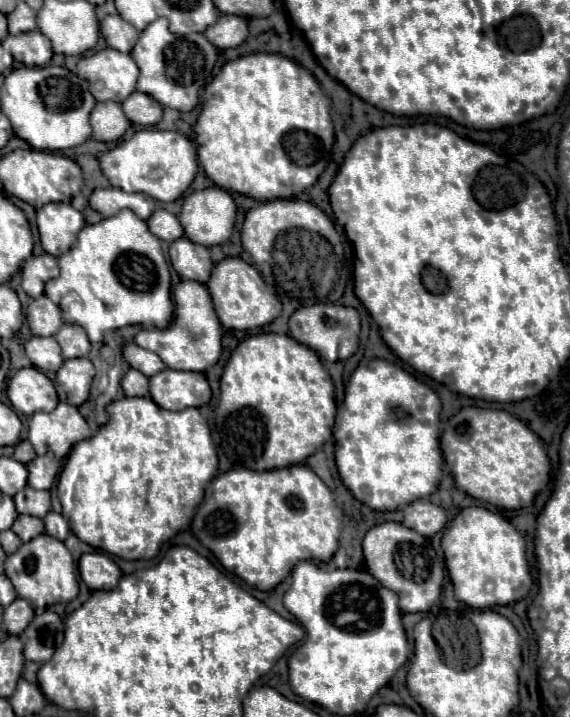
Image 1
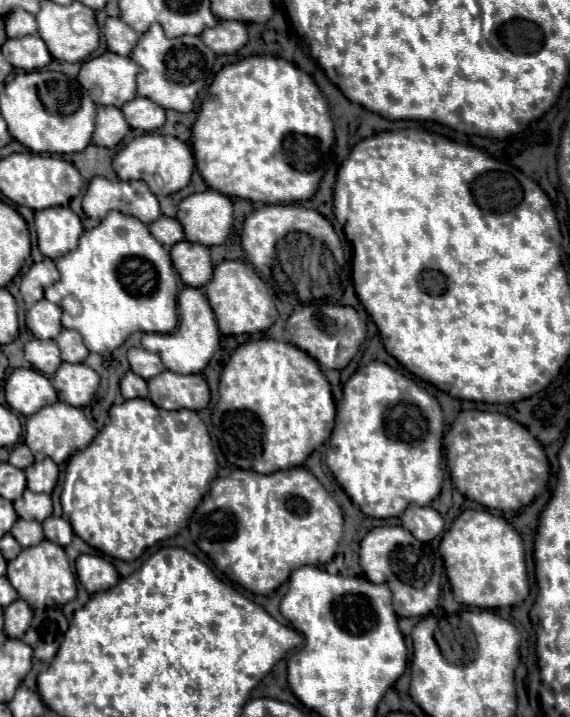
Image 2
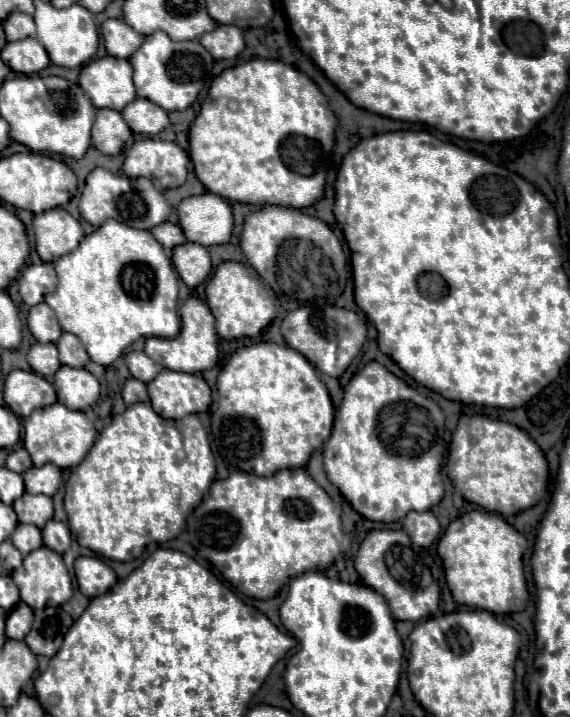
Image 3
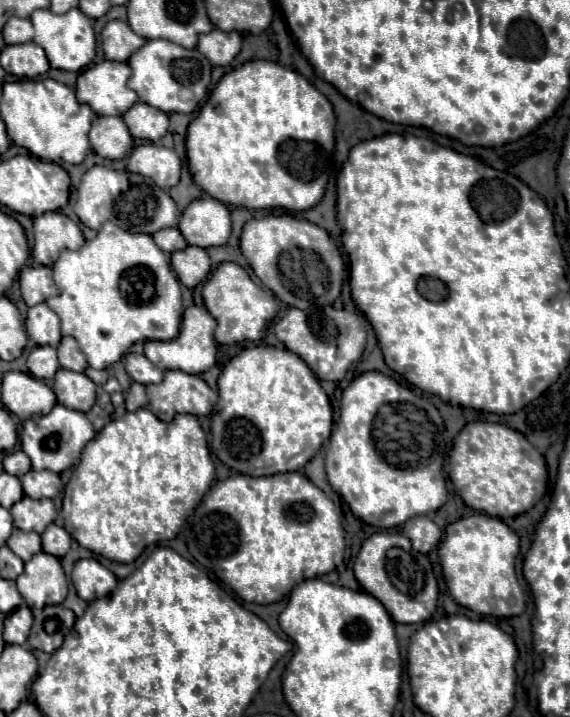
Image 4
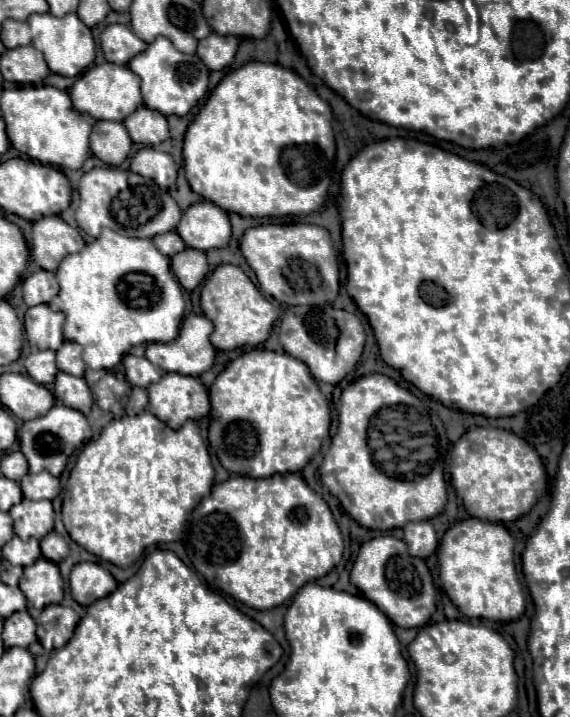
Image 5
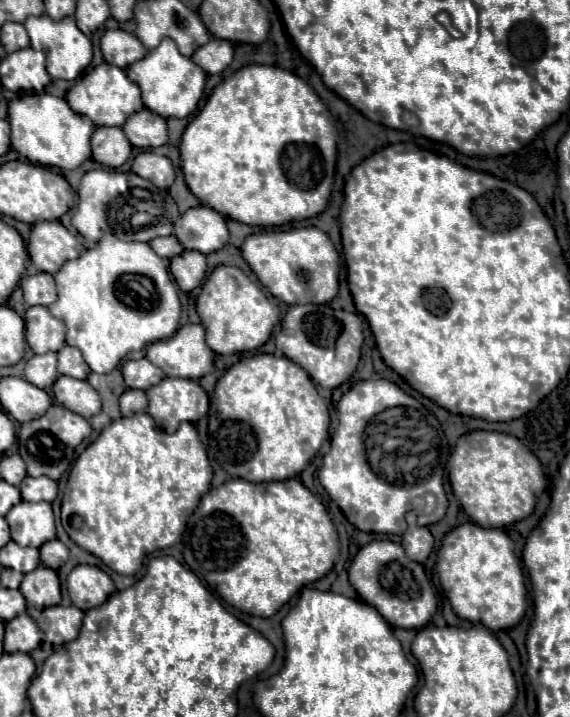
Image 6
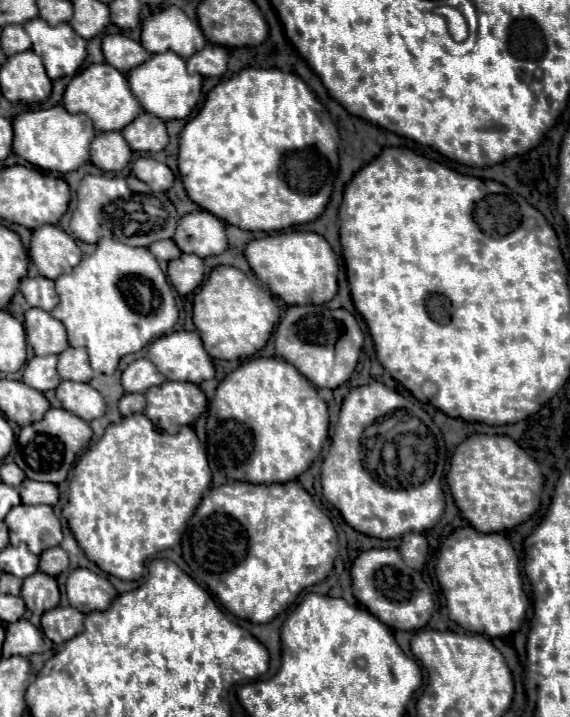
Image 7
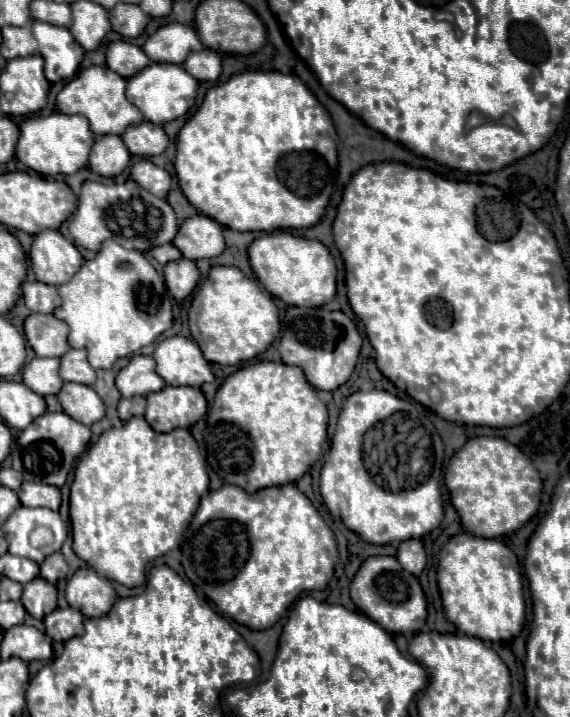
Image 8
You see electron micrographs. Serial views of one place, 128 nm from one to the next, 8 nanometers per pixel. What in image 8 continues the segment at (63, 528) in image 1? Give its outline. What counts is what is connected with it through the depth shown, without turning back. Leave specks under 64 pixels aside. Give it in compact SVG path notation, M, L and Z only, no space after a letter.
M60 552L48 556L42 564L40 564L40 578L46 580L48 584L56 584L58 580L64 580L68 574L68 564L64 560L64 556Z

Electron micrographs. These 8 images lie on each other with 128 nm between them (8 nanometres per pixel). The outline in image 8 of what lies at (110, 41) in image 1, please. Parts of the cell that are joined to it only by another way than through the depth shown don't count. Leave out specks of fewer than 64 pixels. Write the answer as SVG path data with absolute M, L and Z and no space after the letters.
M124 40L112 42L106 50L106 66L124 78L132 78L148 64L150 64L150 58L144 54L144 50Z

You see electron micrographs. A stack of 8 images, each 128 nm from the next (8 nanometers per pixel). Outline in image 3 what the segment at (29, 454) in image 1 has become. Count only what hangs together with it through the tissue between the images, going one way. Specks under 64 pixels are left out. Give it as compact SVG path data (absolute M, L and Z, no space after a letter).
M24 448L12 450L10 456L6 458L6 468L18 474L24 474L28 468L32 468L32 458L28 456L28 452Z

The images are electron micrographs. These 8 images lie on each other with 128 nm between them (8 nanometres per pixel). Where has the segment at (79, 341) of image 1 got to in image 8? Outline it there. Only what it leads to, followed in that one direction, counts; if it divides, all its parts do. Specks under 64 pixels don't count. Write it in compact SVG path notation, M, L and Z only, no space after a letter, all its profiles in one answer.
M72 348L60 358L60 378L64 382L78 382L78 384L86 384L86 386L94 384L96 372L88 364L84 350Z

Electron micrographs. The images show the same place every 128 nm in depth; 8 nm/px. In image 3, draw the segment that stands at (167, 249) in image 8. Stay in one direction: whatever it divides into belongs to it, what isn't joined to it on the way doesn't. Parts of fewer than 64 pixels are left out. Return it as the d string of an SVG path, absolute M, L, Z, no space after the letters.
M164 222L156 228L152 228L152 236L164 246L164 248L174 248L174 246L180 246L184 244L184 232L180 232L180 226L176 224L170 224L170 222Z

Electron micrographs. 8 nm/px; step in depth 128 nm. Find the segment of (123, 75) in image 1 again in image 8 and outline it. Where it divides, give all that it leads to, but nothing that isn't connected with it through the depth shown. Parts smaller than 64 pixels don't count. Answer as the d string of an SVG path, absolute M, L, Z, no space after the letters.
M90 66L86 70L80 70L70 82L66 82L66 86L56 96L56 110L64 114L84 114L90 120L90 130L98 136L122 136L128 126L136 126L144 120L144 116L140 116L140 110L128 104L124 92L126 80L122 76L112 72L108 66Z

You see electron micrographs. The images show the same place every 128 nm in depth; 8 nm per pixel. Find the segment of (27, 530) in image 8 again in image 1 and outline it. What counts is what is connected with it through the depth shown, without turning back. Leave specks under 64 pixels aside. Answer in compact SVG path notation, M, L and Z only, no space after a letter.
M25 486L13 499L19 514L44 518L50 512L50 492L48 490L34 490L30 486Z

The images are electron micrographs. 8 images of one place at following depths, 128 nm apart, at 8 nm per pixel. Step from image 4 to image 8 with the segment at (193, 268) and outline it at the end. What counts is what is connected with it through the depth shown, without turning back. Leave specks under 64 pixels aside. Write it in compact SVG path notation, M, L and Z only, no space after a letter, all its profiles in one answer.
M180 258L180 260L164 266L166 288L178 302L182 302L184 298L188 298L192 294L198 278L200 278L200 272L192 260Z

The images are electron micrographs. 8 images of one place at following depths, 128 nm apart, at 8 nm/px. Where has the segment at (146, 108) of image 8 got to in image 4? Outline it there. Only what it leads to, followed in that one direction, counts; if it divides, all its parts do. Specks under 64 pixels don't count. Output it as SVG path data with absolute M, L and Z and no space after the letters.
M148 40L140 50L136 50L130 60L132 76L128 86L140 96L142 102L160 108L162 112L182 112L190 114L198 102L206 96L210 84L210 70L212 66L200 52L180 48L168 40Z

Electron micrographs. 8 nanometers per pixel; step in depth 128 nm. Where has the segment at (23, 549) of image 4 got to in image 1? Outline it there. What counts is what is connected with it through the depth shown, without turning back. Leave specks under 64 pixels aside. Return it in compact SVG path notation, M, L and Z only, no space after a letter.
M18 516L12 524L12 530L22 538L22 542L28 542L40 534L44 534L44 522L36 516Z

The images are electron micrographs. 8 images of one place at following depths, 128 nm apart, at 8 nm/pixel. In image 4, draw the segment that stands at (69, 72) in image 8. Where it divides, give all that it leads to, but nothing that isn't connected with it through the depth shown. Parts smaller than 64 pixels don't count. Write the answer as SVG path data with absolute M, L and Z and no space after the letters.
M72 8L66 14L54 14L50 10L36 10L32 12L30 22L34 24L34 42L40 44L44 52L48 52L48 60L52 68L80 72L84 66L88 66L94 60L96 36L92 30L92 20L84 16L78 8Z

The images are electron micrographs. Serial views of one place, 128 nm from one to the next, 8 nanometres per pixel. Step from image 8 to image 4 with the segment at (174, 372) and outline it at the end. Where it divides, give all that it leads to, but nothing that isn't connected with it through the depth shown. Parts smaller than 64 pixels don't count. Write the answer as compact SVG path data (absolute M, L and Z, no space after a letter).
M190 306L184 310L182 318L182 330L178 338L168 342L146 342L144 344L144 356L152 360L160 370L182 370L188 374L202 374L216 362L216 342L214 342L214 328L216 320L212 320L210 312L200 306Z

